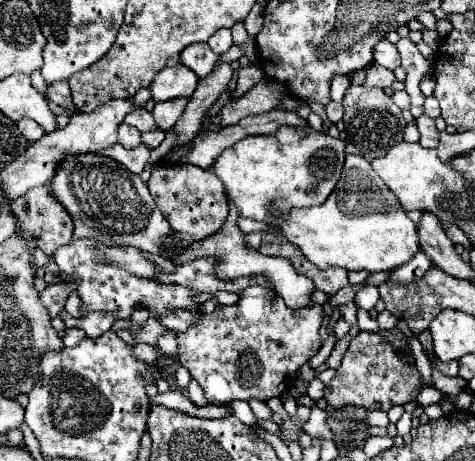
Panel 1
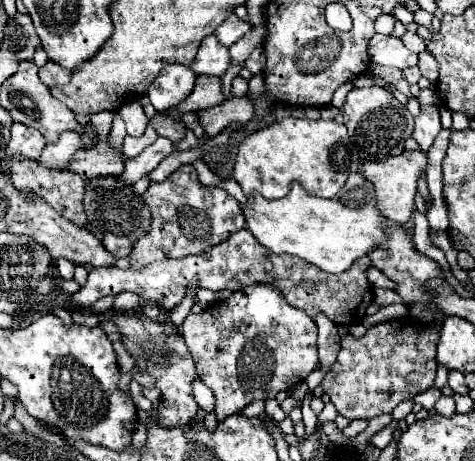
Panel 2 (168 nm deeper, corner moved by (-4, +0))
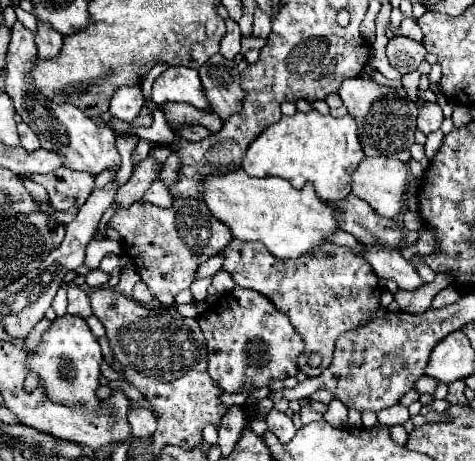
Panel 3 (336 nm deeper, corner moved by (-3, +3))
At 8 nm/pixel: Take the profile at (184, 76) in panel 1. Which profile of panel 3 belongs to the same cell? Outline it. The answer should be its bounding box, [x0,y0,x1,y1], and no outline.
[152,66,210,110]

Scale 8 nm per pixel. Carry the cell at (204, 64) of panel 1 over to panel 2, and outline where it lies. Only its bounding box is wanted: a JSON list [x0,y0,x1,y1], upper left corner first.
[191,35,229,77]

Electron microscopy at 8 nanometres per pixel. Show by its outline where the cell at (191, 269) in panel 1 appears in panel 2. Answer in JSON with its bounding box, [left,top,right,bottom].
[69,229,373,325]

